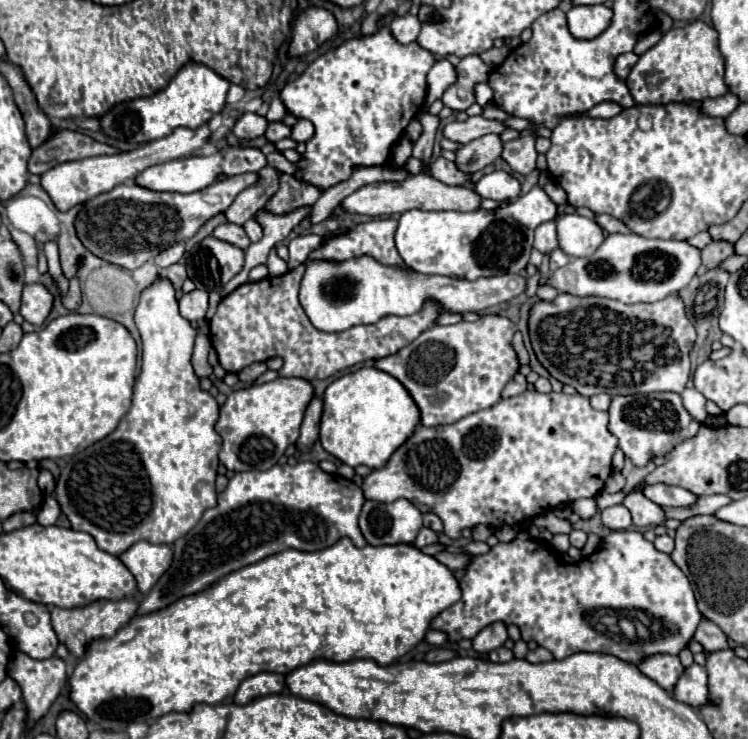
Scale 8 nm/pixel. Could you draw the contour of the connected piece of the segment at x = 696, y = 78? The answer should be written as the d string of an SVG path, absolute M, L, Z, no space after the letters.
M702 20L682 28L670 28L656 46L646 50L626 78L636 104L702 102L728 92L724 82L724 58L718 50L718 32Z

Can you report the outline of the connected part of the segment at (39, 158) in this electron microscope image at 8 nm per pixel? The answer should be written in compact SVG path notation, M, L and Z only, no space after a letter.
M54 130L52 136L44 144L40 144L40 148L32 150L32 156L28 160L28 172L44 174L46 170L62 162L100 156L100 154L118 154L118 152L120 150L116 146L96 142L82 132Z

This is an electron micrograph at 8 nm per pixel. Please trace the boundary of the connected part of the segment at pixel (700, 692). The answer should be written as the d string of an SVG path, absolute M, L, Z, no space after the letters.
M696 662L684 670L680 680L674 686L672 696L684 704L700 706L708 702L708 674L704 666L698 666Z

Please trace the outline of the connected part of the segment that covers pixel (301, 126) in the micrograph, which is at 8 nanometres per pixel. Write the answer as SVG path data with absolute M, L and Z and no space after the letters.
M300 120L294 128L292 128L292 138L296 142L308 142L314 136L314 128L310 120Z

